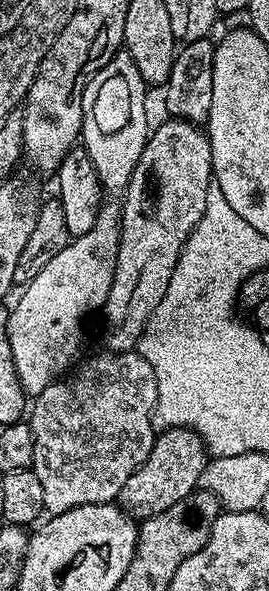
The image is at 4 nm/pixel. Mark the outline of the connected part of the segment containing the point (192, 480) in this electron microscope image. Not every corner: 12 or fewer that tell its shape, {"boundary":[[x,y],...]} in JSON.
{"boundary":[[168,428],[117,496],[141,522],[201,485],[206,443]]}

